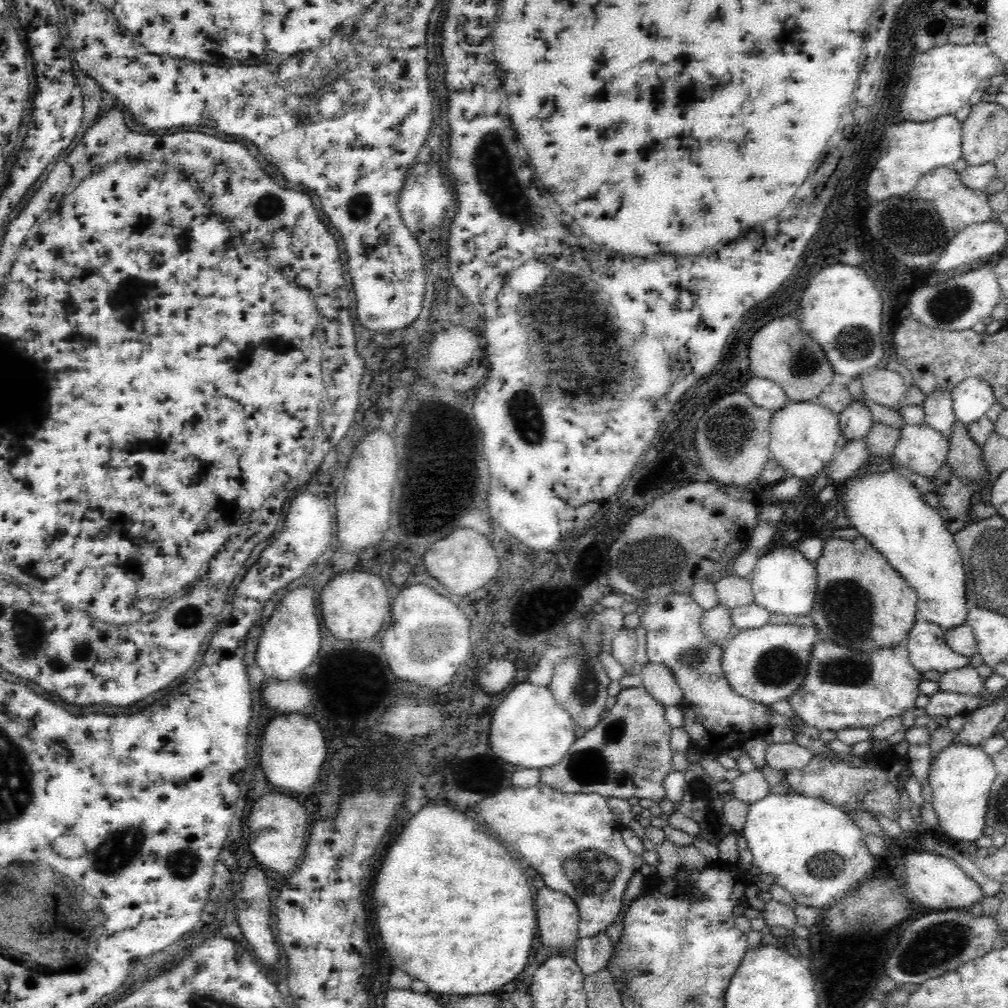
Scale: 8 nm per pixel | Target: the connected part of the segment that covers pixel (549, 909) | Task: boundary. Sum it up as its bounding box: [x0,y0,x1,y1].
[536,888,580,954]

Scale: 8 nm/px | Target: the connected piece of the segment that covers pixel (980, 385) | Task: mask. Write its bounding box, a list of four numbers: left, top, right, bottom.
[952,376,995,426]

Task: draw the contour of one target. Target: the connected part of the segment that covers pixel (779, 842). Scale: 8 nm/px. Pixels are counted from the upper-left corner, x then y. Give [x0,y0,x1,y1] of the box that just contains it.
[742,793,876,908]

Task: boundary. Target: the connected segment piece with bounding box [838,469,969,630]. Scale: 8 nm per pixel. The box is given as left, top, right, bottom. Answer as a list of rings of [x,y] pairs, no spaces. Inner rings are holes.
[[[870,469],[860,477],[848,478],[838,486],[839,489],[846,489],[846,494],[839,499],[838,508],[841,517],[846,517],[850,526],[866,537],[866,540],[886,557],[887,562],[899,573],[899,576],[916,591],[918,619],[937,624],[945,630],[966,623],[969,610],[966,608],[965,569],[954,536],[946,528],[944,519],[926,504],[918,488],[908,479],[904,479],[904,475],[896,473],[894,469],[876,473],[873,470]]]

